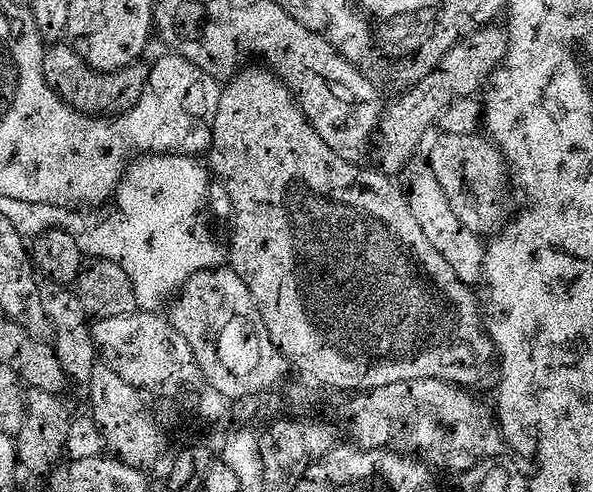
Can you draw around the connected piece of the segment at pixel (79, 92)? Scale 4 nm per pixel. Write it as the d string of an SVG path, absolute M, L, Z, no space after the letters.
M51 43L43 50L43 78L67 105L72 105L82 113L89 113L92 117L106 117L132 109L141 99L149 68L148 62L145 62L140 59L131 65L114 69L111 73L103 73L84 63L83 57L70 44Z

